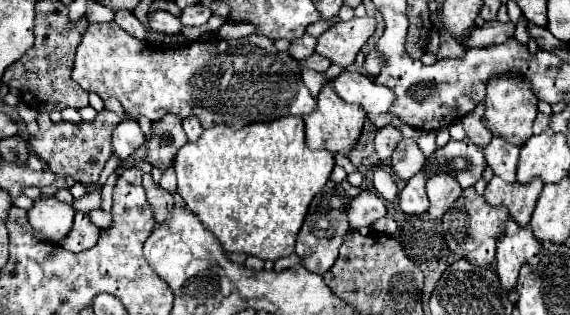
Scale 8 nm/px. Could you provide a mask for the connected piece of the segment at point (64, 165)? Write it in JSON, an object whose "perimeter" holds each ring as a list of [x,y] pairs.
{"perimeter":[[[102,109],[96,115],[94,121],[82,121],[82,123],[60,121],[60,123],[52,123],[46,113],[38,113],[36,121],[38,121],[38,127],[40,127],[38,135],[30,135],[28,143],[30,143],[32,155],[46,161],[50,171],[56,175],[54,183],[58,183],[58,181],[64,183],[64,177],[72,177],[74,181],[78,181],[82,185],[88,185],[88,187],[96,185],[104,163],[112,155],[110,137],[112,137],[114,125],[118,125],[118,121],[122,121],[122,119],[116,113],[112,113],[108,109]]]}

